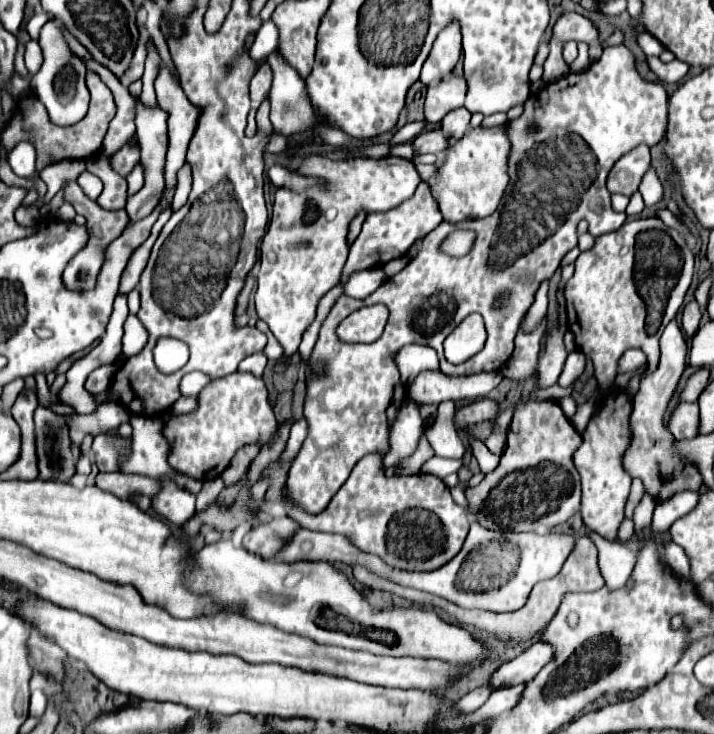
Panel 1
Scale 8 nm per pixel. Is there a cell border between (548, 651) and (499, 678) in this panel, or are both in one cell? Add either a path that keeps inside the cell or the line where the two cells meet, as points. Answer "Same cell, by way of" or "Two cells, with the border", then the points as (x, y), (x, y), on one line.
Same cell, by way of (523, 666)

